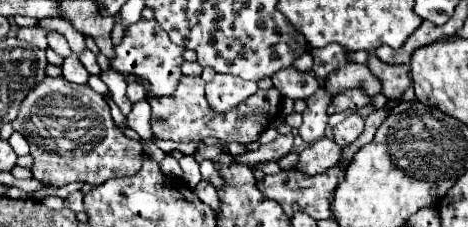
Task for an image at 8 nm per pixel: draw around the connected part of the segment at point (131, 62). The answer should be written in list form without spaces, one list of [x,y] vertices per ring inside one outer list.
[[[139,20],[125,32],[123,42],[119,46],[115,46],[117,56],[115,56],[115,60],[111,60],[111,66],[119,74],[137,74],[137,76],[145,78],[157,96],[167,96],[167,94],[175,92],[175,86],[179,82],[183,52],[185,52],[185,48],[173,44],[167,38],[167,32],[155,20]]]

